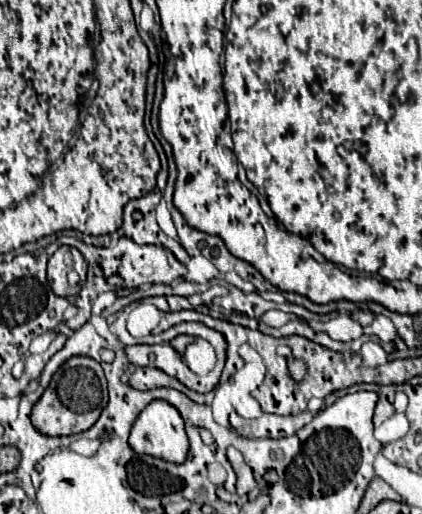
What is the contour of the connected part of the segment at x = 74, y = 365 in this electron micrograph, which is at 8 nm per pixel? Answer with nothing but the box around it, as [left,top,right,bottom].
[32,356,108,436]

